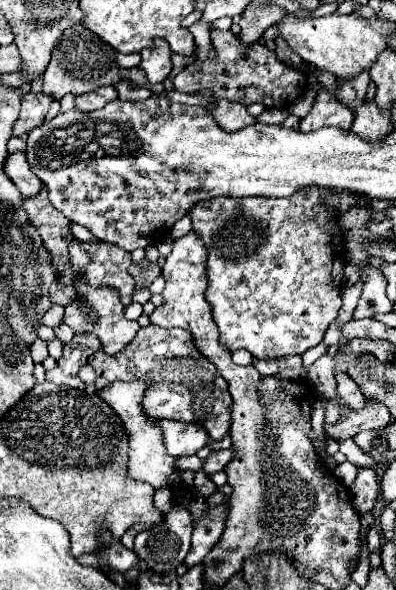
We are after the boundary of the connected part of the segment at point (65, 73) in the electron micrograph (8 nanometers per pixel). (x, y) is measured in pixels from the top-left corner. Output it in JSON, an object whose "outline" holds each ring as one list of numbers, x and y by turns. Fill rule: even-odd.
{"outline":[[76,23,76,25,68,27,62,33,62,37,58,39,58,43,52,51,52,59,44,71,42,91,54,99,62,99,66,93,82,95,82,93,90,93,98,87,116,85,122,79,130,79,130,81,136,81,138,85,154,89,154,85,146,77,140,77,140,75,142,75,142,71,138,67,134,67,134,69,118,67,116,65,116,51,110,45,106,45,104,41,100,41,100,37,96,37,92,31,88,31,86,27]]}

